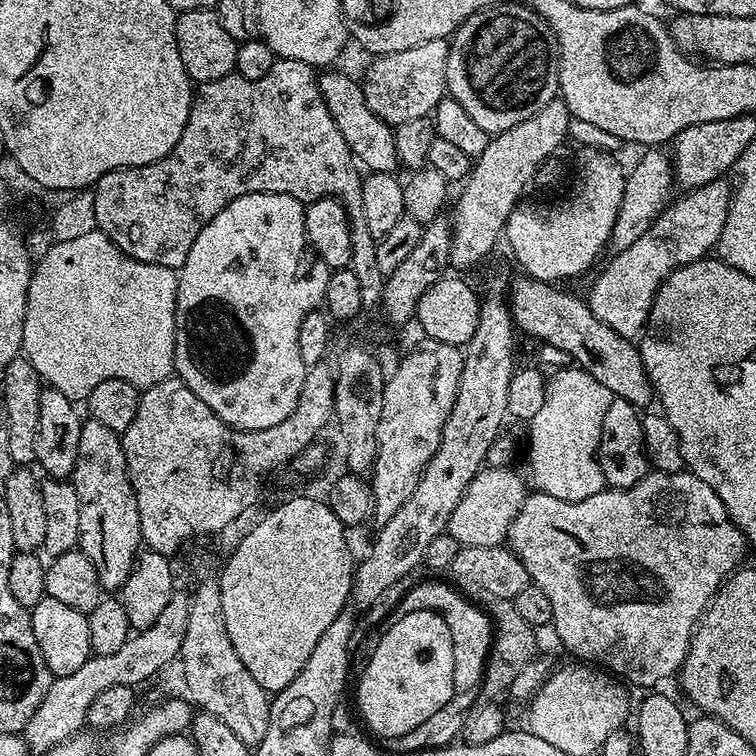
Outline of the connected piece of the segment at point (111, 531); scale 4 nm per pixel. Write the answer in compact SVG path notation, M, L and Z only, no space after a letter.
M91 418L84 420L82 435L78 438L78 458L71 474L74 490L78 490L78 502L82 506L79 551L94 562L98 570L101 589L119 590L130 578L136 557L142 548L138 498L134 498L132 483L128 477L126 454L120 445L120 436Z

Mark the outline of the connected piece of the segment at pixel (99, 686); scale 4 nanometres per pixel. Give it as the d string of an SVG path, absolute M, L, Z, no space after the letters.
M177 590L172 593L170 602L158 614L158 622L148 628L141 628L129 635L115 654L95 654L88 657L74 674L66 674L53 679L50 690L46 690L46 698L42 698L42 706L34 710L34 718L24 727L22 733L29 749L33 753L47 754L54 746L72 739L81 731L80 727L88 724L90 702L102 690L110 686L126 686L135 689L136 684L144 684L151 676L156 676L168 663L175 661L182 650L182 638L186 638L186 622L190 622L190 606L192 597L187 591Z

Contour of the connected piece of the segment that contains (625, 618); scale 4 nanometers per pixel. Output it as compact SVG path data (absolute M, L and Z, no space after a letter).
M652 470L634 486L626 489L605 487L604 491L590 498L582 498L578 502L559 500L539 490L533 493L533 496L532 493L525 495L524 504L508 531L507 543L526 566L531 583L538 585L542 594L550 598L551 624L558 630L558 638L562 638L565 649L569 653L572 651L577 661L599 666L620 678L628 676L629 685L637 684L640 688L648 688L644 690L655 689L663 680L668 680L671 676L673 679L688 657L688 644L700 622L700 616L708 609L708 604L720 585L745 563L746 541L736 523L730 518L726 506L722 506L722 498L718 498L715 490L706 486L702 478L687 470L670 473Z

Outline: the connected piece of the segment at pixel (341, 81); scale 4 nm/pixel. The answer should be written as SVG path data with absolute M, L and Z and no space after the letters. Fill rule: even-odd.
M324 70L319 73L320 93L326 102L326 110L330 110L330 118L334 118L334 126L342 130L342 138L346 138L346 146L350 146L353 157L361 165L365 164L368 172L395 173L398 168L396 147L394 146L394 128L378 118L366 106L363 87L356 84L344 72ZM364 163L364 164L363 164Z

